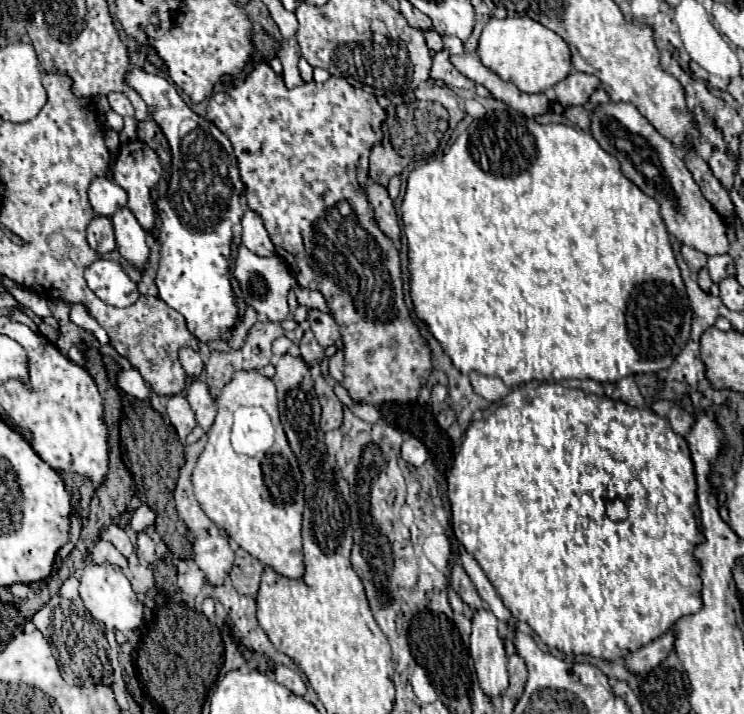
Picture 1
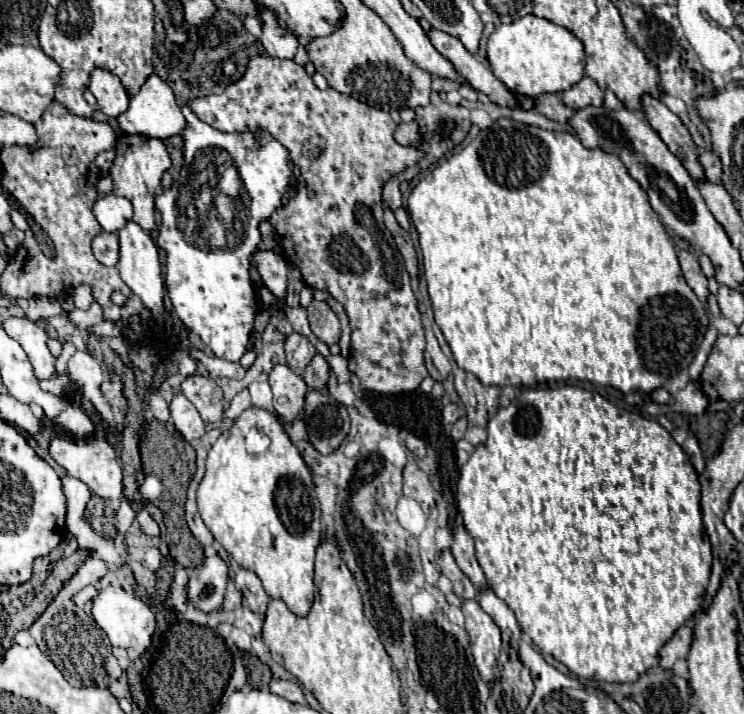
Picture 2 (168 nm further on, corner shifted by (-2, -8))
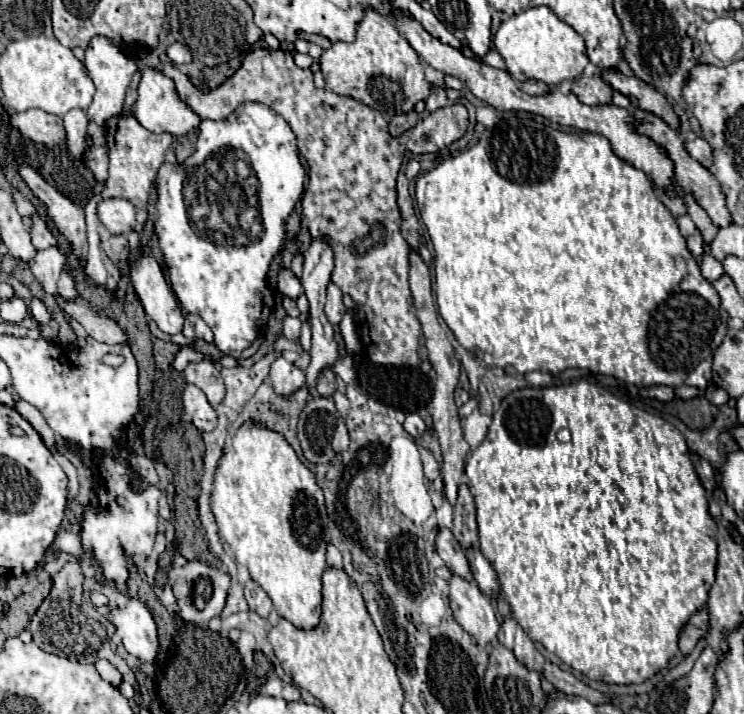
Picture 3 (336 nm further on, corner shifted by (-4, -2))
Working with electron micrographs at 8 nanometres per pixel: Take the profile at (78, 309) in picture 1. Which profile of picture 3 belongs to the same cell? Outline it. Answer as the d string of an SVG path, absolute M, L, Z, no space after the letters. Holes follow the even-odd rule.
M96 184L94 188L94 198L86 206L86 224L88 224L88 258L86 258L86 274L98 284L104 286L108 280L108 272L102 264L102 252L100 252L100 236L98 236L98 214L96 214L96 204L100 202L100 190L104 184Z

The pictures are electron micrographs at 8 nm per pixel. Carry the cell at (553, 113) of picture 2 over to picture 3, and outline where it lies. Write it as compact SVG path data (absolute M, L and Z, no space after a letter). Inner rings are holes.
M530 80L530 82L524 82L524 84L522 84L522 90L524 90L526 94L540 96L540 94L546 94L546 92L550 90L550 86L544 84L544 82L538 82L538 80Z

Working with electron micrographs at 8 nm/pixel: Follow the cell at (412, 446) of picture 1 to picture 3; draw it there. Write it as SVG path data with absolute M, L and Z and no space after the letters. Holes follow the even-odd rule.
M418 412L406 414L406 420L402 422L402 426L404 426L404 430L406 430L410 436L414 436L414 438L422 436L424 430L426 430L426 424L424 424L424 420L418 416Z

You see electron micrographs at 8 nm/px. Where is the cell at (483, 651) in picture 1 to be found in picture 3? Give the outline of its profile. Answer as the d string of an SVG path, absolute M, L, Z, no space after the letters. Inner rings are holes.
M452 574L448 580L450 586L450 608L454 612L456 622L472 634L480 646L486 646L496 638L500 630L500 622L496 620L492 602L480 592L476 582L466 582Z

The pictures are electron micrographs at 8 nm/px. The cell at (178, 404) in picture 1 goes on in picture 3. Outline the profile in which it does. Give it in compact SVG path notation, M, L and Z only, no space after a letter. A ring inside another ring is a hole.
M188 384L184 388L184 412L192 418L192 424L200 430L200 432L210 432L214 430L214 426L218 424L218 416L216 410L212 408L212 404L208 402L206 394L196 388L194 384Z

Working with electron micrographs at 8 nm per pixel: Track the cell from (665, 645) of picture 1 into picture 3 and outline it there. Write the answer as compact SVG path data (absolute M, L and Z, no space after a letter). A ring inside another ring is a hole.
M700 610L690 618L690 622L686 624L686 628L680 634L682 654L690 654L694 650L696 642L700 638L706 638L706 634L708 634L708 610Z

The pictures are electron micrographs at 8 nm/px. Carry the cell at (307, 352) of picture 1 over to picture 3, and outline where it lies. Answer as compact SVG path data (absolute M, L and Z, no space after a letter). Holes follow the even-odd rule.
M326 368L320 378L318 378L318 386L316 386L320 396L332 396L336 392L336 376L330 368Z

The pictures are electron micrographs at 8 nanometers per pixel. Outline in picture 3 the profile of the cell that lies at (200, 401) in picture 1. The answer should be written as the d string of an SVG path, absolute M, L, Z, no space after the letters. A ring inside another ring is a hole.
M208 360L190 362L188 368L184 370L184 378L186 378L186 382L198 386L206 394L206 398L212 406L218 406L222 402L226 388L224 388L224 382L220 376L220 368L214 362L208 362Z

